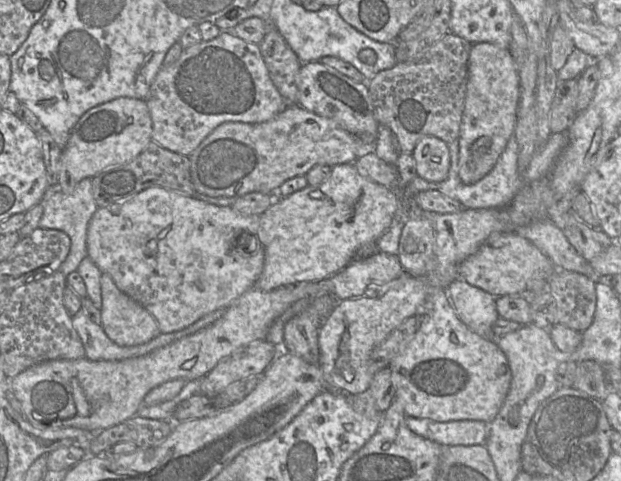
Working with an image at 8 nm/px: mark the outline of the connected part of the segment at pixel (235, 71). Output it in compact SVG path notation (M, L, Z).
M221 32L216 38L204 41L187 48L184 50L180 58L169 66L162 66L156 75L147 99L145 100L150 112L150 116L153 123L152 140L159 144L160 146L169 149L171 151L177 152L189 156L200 144L201 142L219 125L225 122L243 122L243 123L262 123L269 121L270 119L277 116L281 111L283 111L288 104L282 97L276 86L274 85L268 68L265 64L263 56L261 54L258 44L249 43L245 40L232 35L229 32Z

